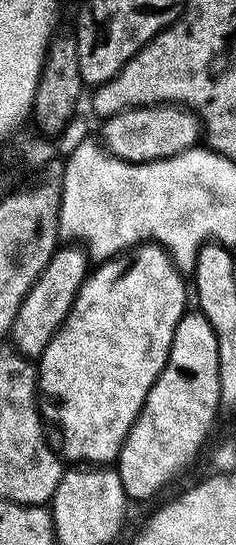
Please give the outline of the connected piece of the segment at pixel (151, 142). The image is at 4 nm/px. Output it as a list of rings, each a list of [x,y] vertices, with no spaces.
[[[137,106],[103,123],[103,149],[113,158],[130,164],[161,162],[195,150],[202,142],[202,123],[191,110],[183,106]]]

